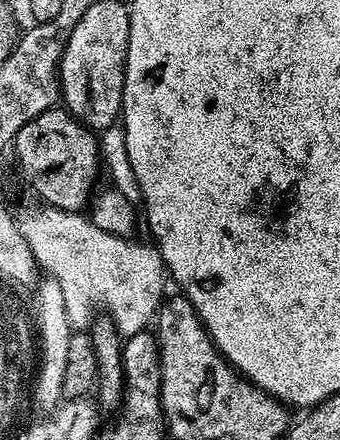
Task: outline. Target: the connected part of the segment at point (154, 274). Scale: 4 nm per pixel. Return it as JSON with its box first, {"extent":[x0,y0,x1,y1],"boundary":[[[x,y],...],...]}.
{"extent":[17,204,165,337],"boundary":[[[47,204],[35,205],[17,211],[17,230],[32,250],[39,269],[60,284],[70,328],[87,329],[94,312],[104,308],[121,337],[145,331],[165,295],[165,264],[157,247],[136,238],[110,235],[81,213],[62,211]]]}

